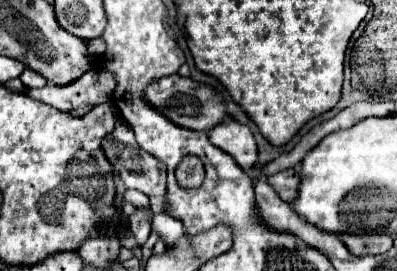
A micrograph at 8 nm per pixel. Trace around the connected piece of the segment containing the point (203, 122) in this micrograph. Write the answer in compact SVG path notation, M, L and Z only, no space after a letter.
M178 74L172 76L164 76L156 82L152 82L146 90L144 90L144 102L150 104L152 108L156 108L158 112L162 112L170 122L188 128L188 130L210 130L212 126L216 126L220 120L224 120L226 112L224 112L224 104L220 94L214 92L202 92L200 88L194 86L194 82L190 78L182 78Z

